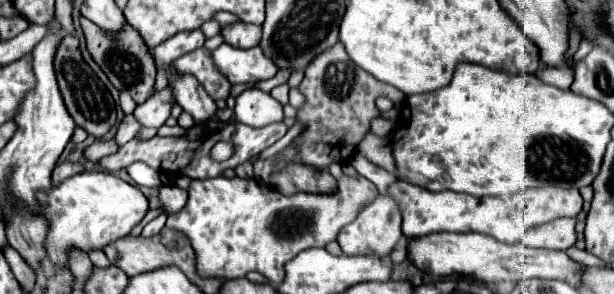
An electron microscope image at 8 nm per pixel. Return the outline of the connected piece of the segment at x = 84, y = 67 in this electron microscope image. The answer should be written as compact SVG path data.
M66 34L60 42L60 52L56 52L56 76L60 84L60 92L64 98L64 104L74 118L74 122L84 128L88 134L102 138L110 132L112 126L116 126L116 106L106 90L104 82L92 72L92 68L82 60L82 54L78 50L78 38L72 34Z

